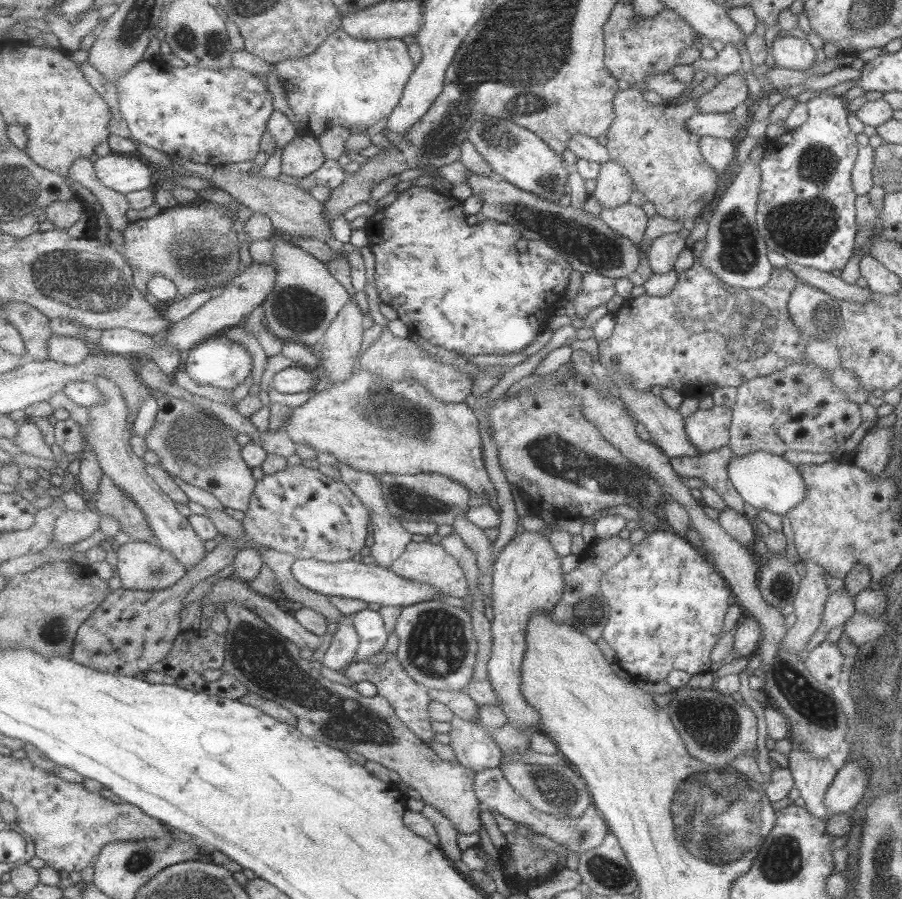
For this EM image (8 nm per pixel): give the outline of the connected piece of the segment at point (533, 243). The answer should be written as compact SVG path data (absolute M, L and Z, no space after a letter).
M413 185L405 189L389 206L379 209L368 218L364 229L369 240L368 246L376 258L374 279L380 300L398 312L398 318L406 324L411 333L419 334L437 346L454 350L468 358L479 356L479 354L521 353L521 350L525 350L539 338L539 334L543 334L552 315L561 312L559 305L562 300L561 294L566 292L565 286L569 282L569 272L572 266L567 264L568 260L560 254L560 250L545 241L527 240L520 230L509 223L485 219L474 225L467 224L464 201L459 199L453 201L452 197L445 196L434 188Z

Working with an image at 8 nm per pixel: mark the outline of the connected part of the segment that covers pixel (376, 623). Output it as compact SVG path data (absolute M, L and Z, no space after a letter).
M366 608L353 615L353 618L360 636L360 647L354 662L367 660L379 652L384 652L389 642L389 632L385 628L385 620L381 612Z

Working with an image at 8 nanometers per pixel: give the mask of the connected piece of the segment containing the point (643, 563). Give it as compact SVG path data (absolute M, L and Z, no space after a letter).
M654 530L606 570L600 582L600 591L612 610L604 640L625 672L634 679L655 683L671 670L683 670L689 676L710 671L710 654L720 637L731 590L691 542L673 532Z

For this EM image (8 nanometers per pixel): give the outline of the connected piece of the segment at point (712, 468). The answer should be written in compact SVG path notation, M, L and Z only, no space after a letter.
M727 444L717 450L699 453L698 456L668 457L671 468L681 478L697 478L704 481L719 496L727 507L743 512L744 500L734 489L727 476L727 463L733 456L731 447Z

